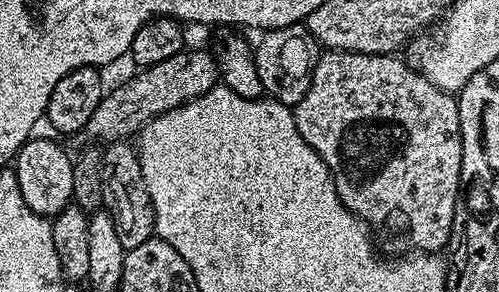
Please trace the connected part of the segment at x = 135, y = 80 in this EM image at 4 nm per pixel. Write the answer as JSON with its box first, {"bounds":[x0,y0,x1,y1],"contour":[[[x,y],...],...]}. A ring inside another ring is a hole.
{"bounds":[84,48,218,143],"contour":[[[186,48],[180,53],[171,55],[171,59],[163,59],[163,63],[146,65],[130,81],[117,85],[101,98],[99,107],[95,107],[95,115],[85,124],[84,136],[94,137],[97,143],[112,143],[132,138],[149,121],[153,121],[161,113],[171,111],[212,89],[218,84],[217,58],[208,48]]]}

